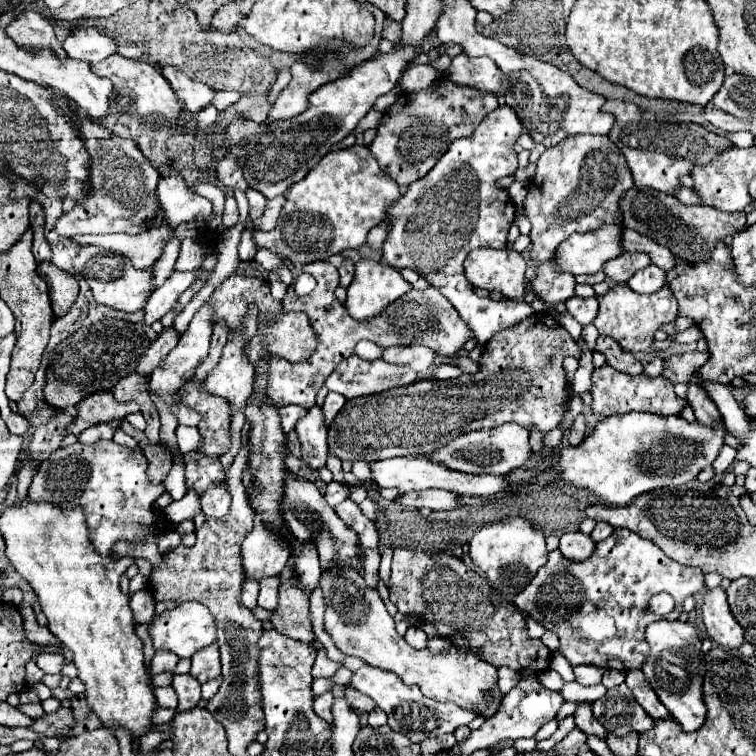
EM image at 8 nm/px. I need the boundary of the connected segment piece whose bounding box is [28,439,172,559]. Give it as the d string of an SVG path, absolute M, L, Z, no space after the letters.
M102 439L92 445L76 441L68 447L56 449L40 463L28 489L28 497L34 503L52 503L62 511L80 507L86 515L94 549L104 557L116 559L112 551L116 541L142 543L148 537L168 533L172 527L172 523L154 509L154 499L162 495L164 485L152 483L146 469L146 457L138 449L118 445L112 439Z

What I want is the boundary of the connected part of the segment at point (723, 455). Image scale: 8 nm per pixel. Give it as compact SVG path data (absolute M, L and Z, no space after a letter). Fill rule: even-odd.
M724 445L724 447L720 449L720 453L718 453L716 461L712 463L712 467L714 467L716 475L726 473L726 471L732 467L734 459L736 459L736 449L734 449L734 447L730 447L730 445Z

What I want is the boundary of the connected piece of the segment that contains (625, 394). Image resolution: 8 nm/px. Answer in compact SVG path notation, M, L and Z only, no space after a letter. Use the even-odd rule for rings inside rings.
M610 365L594 369L594 385L590 389L594 401L592 401L592 411L610 417L616 413L630 413L630 411L650 411L650 413L662 413L662 415L678 415L688 401L678 397L672 391L672 383L662 379L662 377L648 377L644 373L640 375L628 375L620 373Z

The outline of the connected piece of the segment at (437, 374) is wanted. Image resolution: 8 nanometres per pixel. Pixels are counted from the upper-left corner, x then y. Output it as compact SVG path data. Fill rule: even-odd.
M442 363L440 367L436 367L430 373L430 379L456 379L460 375L464 375L464 371L458 365L454 365L454 363Z

